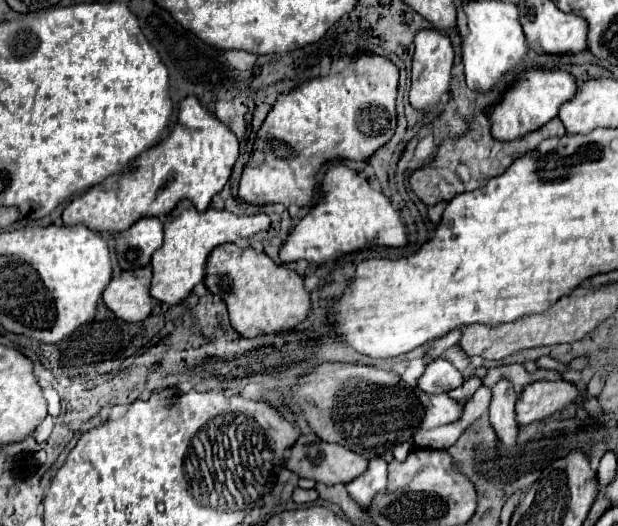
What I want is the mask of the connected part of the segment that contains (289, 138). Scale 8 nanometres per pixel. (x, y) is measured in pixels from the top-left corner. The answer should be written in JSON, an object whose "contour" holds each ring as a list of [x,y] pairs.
{"contour":[[[360,54],[354,58],[342,56],[332,60],[328,76],[318,76],[298,84],[288,94],[280,94],[272,104],[258,136],[254,140],[254,150],[244,166],[240,178],[240,198],[244,202],[262,204],[296,204],[306,206],[314,196],[316,174],[322,164],[330,160],[368,160],[378,148],[382,148],[396,130],[396,90],[398,90],[398,68],[378,54]]]}

